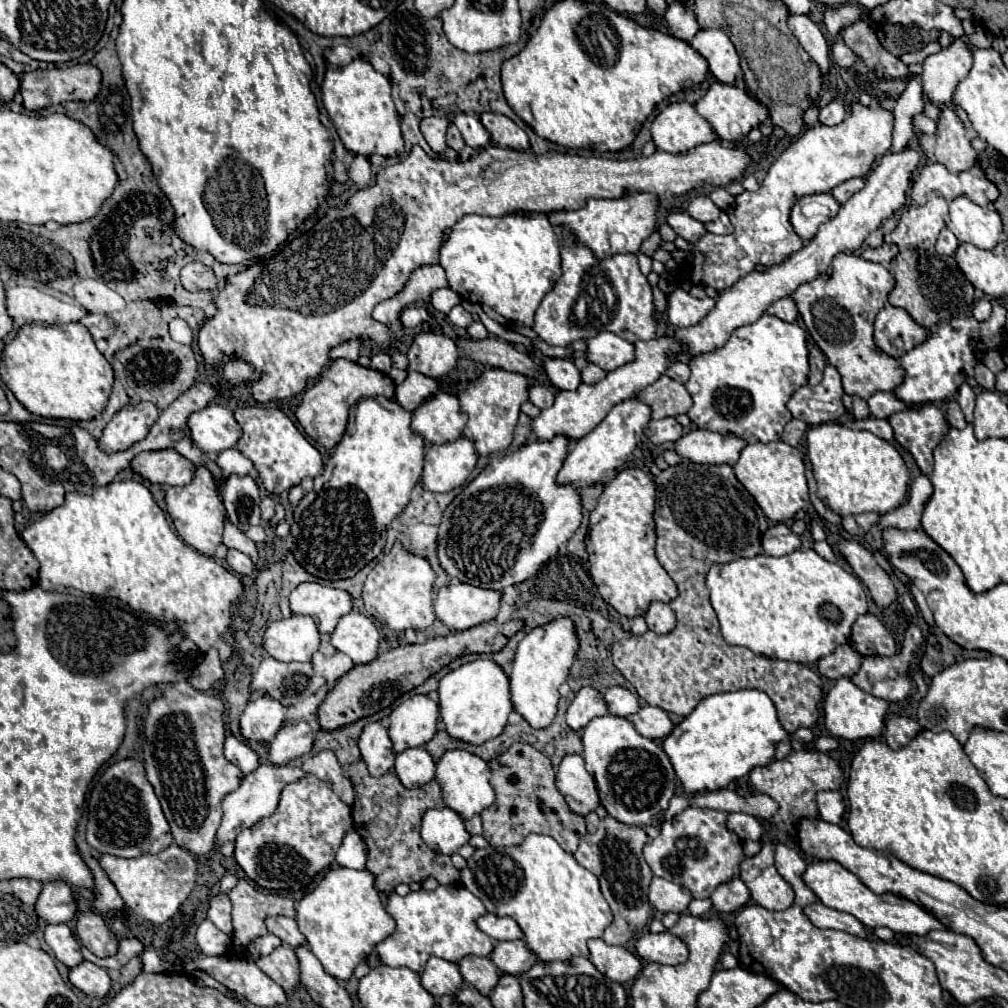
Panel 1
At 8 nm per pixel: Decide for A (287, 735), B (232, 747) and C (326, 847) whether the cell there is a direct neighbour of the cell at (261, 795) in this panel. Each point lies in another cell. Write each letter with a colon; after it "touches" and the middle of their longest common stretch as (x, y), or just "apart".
A: touches (277, 765)
B: touches (251, 771)
C: touches (275, 809)

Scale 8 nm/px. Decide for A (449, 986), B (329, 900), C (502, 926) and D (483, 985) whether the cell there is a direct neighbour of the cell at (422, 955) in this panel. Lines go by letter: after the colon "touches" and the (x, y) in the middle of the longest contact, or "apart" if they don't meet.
A: touches (439, 958)
B: touches (393, 929)
C: touches (482, 930)
D: touches (474, 955)

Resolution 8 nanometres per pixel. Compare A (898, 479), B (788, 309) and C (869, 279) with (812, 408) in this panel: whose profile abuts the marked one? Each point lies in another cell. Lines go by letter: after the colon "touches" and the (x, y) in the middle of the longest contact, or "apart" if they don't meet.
A: touches (823, 422)
B: apart
C: touches (839, 374)

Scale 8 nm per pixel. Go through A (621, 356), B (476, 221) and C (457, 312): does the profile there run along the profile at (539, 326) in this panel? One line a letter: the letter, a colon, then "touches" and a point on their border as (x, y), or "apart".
A: touches (614, 333)
B: touches (551, 289)
C: apart

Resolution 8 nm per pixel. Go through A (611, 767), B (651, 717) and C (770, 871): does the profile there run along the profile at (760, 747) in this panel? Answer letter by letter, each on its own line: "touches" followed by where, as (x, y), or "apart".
A: touches (671, 762)
B: touches (669, 733)
C: apart

